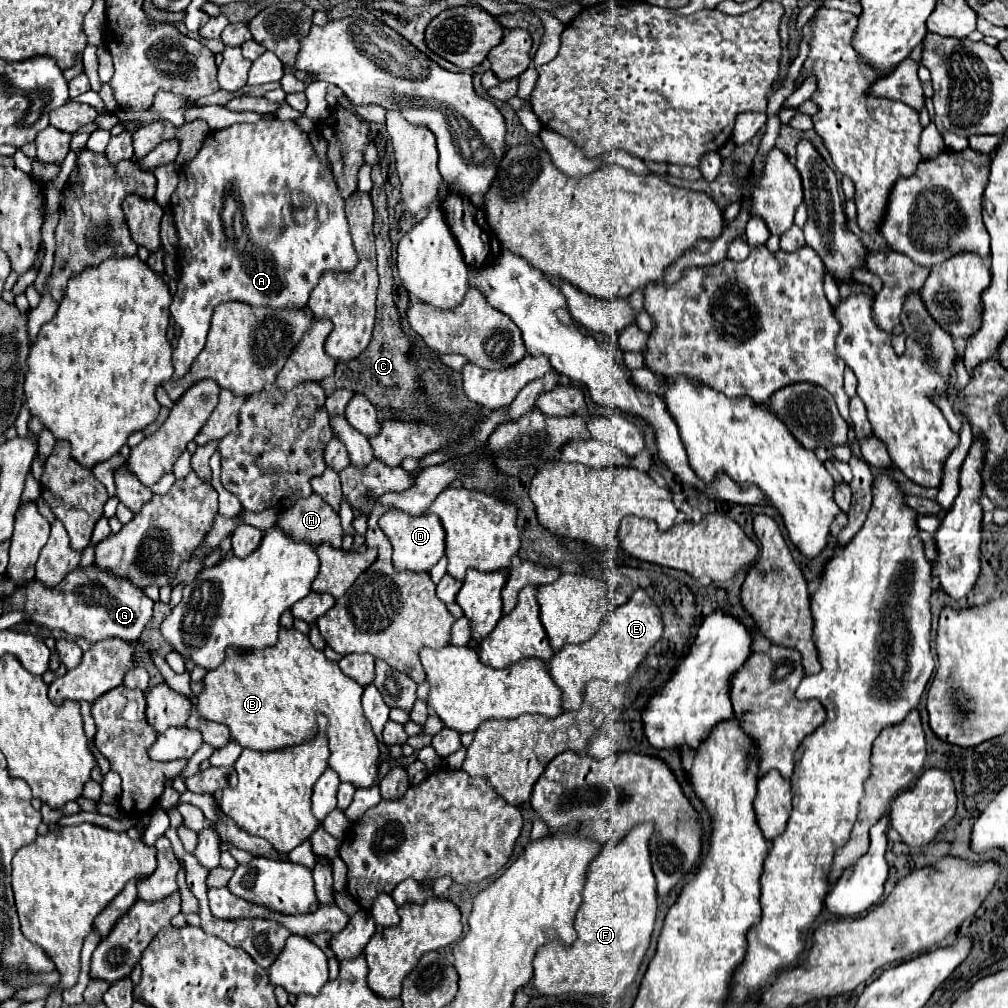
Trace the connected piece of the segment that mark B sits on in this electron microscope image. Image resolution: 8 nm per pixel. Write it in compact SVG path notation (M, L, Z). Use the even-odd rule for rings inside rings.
M280 628L278 642L272 648L244 654L228 650L224 662L206 674L204 684L202 694L196 698L198 714L226 724L230 738L242 748L270 752L300 746L318 734L316 716L324 714L328 718L328 768L340 776L340 782L350 782L356 790L380 782L378 740L360 704L364 688L342 674L338 664L328 660L324 652L314 650L306 634Z

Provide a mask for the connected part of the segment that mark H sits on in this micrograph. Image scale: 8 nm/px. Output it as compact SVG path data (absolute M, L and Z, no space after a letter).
M316 494L308 498L300 498L294 506L280 512L280 520L276 520L286 534L300 542L316 544L332 544L340 546L344 530L340 526L338 514Z

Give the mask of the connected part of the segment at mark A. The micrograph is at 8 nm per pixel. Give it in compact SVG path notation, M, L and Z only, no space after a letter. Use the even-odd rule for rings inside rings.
M260 120L256 124L232 124L224 130L214 130L208 134L208 138L202 142L200 152L192 162L188 162L182 170L182 178L178 182L178 188L172 194L172 214L174 214L174 226L178 232L178 252L180 252L180 286L174 294L174 300L170 304L170 314L176 320L176 324L182 328L182 334L178 338L178 346L172 354L174 362L174 374L172 378L182 378L188 370L194 358L202 352L206 344L206 336L210 330L210 318L212 310L222 302L244 302L250 306L268 306L268 308L304 308L308 302L308 296L312 288L318 284L318 278L324 272L352 272L358 262L358 254L354 250L348 222L344 216L344 200L336 188L336 182L330 174L330 168L318 158L314 152L308 136L300 132L300 128L292 120ZM290 186L298 186L298 204L294 204L294 192Z

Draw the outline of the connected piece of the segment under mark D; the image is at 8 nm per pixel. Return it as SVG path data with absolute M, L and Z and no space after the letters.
M388 510L378 524L394 548L392 562L396 570L428 572L444 556L444 528L436 516L408 516L400 510Z

